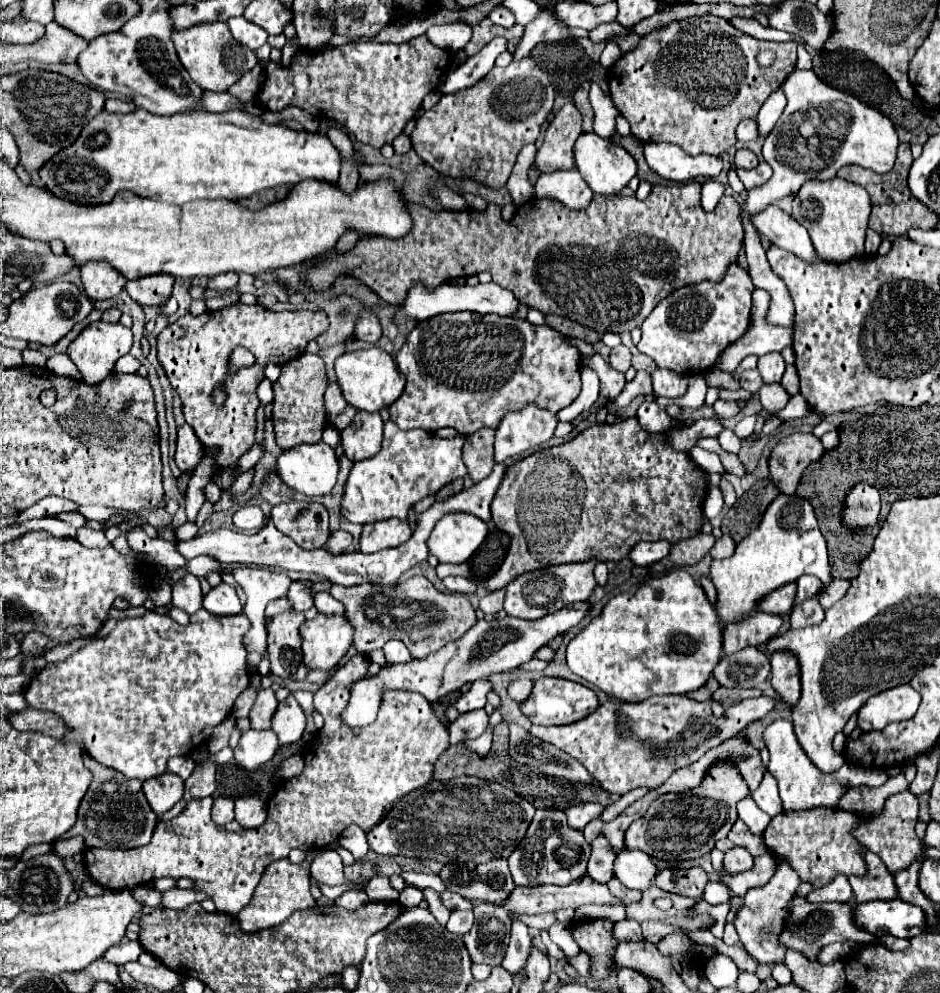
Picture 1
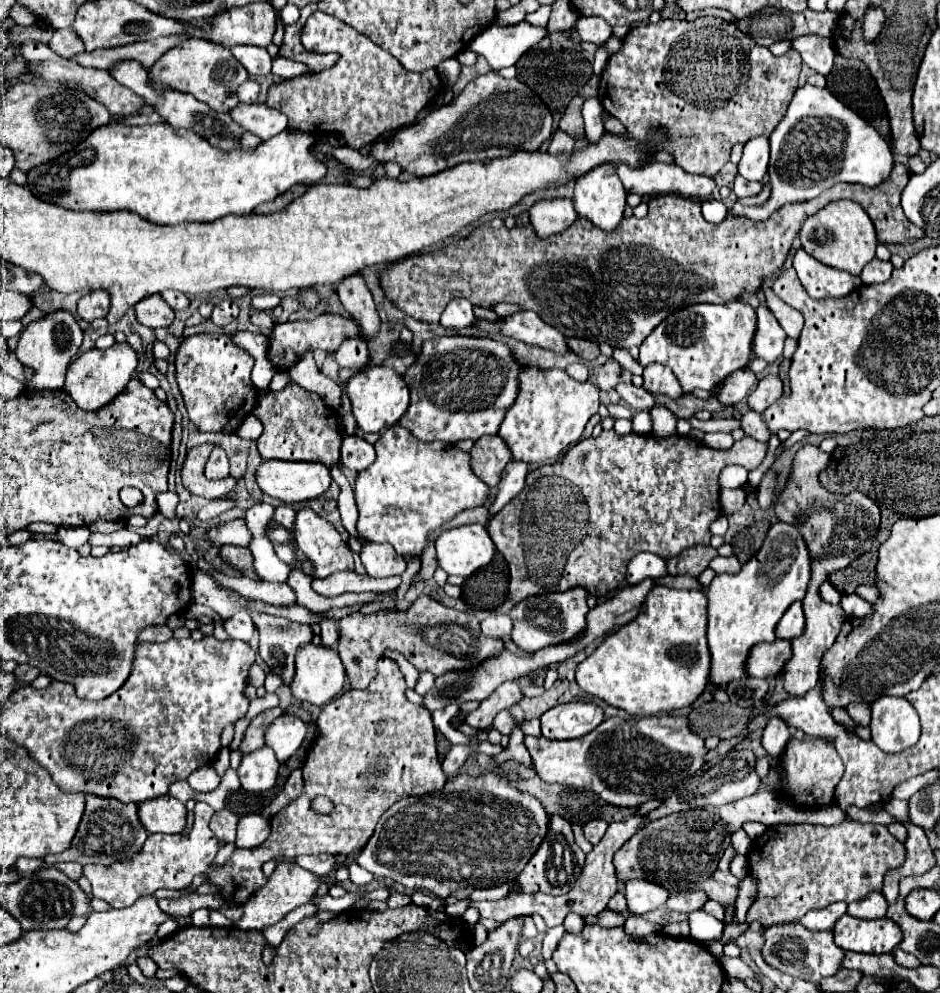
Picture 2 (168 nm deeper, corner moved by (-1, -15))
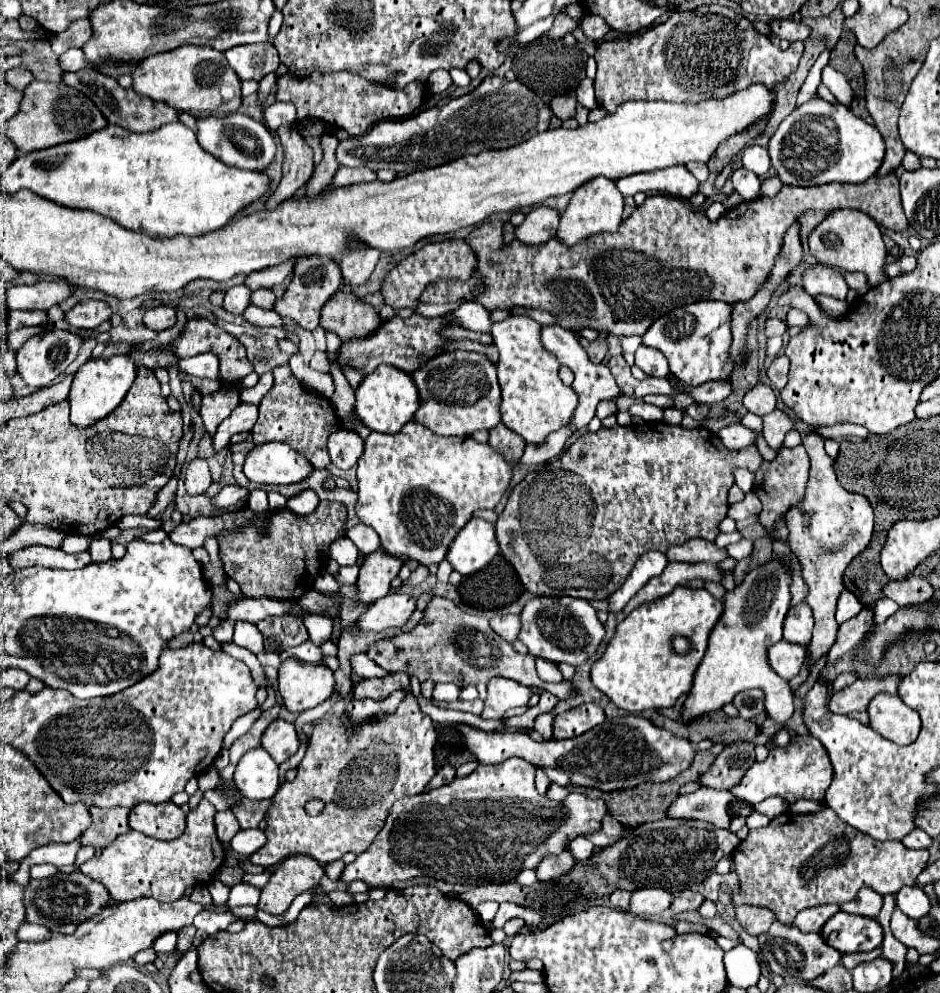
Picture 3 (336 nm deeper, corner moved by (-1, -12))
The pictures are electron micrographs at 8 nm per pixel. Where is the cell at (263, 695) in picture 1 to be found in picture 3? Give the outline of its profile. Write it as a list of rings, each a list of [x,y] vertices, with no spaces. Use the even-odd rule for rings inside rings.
[[[276,704],[274,708],[270,708],[270,710],[264,710],[262,716],[254,722],[254,726],[230,746],[230,764],[236,766],[238,760],[240,760],[248,750],[260,748],[260,738],[262,738],[264,730],[268,728],[268,724],[278,718],[278,712],[280,712],[280,706],[278,706],[278,704]]]

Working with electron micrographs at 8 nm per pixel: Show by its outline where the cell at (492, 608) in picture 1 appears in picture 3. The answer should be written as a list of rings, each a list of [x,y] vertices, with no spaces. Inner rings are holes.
[[[506,614],[506,616],[496,616],[490,620],[492,630],[502,636],[506,642],[514,642],[520,634],[520,616],[516,614]]]

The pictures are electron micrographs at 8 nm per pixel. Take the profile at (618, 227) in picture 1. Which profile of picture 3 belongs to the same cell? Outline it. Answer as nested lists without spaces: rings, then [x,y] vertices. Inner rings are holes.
[[[888,174],[884,178],[872,176],[864,184],[826,184],[826,186],[784,186],[776,196],[756,198],[748,202],[740,202],[734,208],[728,208],[720,220],[712,222],[706,214],[692,210],[688,202],[672,198],[672,196],[648,196],[642,206],[638,206],[628,220],[620,224],[614,234],[592,236],[592,240],[584,240],[584,244],[576,244],[576,248],[564,248],[556,244],[556,240],[548,240],[540,246],[524,246],[518,240],[504,246],[502,240],[502,222],[490,222],[482,228],[474,228],[468,234],[470,246],[476,250],[478,256],[478,270],[472,274],[468,282],[460,280],[438,280],[430,284],[424,294],[420,296],[422,302],[458,302],[464,296],[470,296],[470,290],[478,284],[484,284],[484,294],[478,296],[478,302],[488,308],[504,308],[510,310],[512,306],[524,308],[538,308],[546,310],[556,316],[562,328],[578,332],[580,328],[588,326],[592,330],[600,330],[600,334],[616,334],[616,336],[642,336],[654,320],[664,316],[666,312],[686,306],[698,300],[722,300],[734,304],[736,300],[752,298],[758,288],[760,280],[766,280],[772,264],[780,252],[782,236],[788,224],[800,218],[800,212],[808,208],[824,208],[824,210],[838,210],[838,208],[854,208],[878,224],[890,230],[904,230],[908,220],[904,216],[898,192],[898,178],[896,174]]]

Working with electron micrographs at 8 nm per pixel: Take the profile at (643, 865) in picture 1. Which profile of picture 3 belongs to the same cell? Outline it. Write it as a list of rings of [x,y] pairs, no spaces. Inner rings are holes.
[[[640,888],[632,892],[630,900],[630,912],[638,916],[650,916],[650,914],[662,914],[670,908],[672,894],[662,888]]]

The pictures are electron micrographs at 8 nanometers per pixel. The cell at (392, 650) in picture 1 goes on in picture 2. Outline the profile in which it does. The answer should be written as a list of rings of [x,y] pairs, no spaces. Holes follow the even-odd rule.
[[[420,671],[420,673],[418,673],[418,681],[416,681],[414,691],[416,691],[418,695],[424,695],[424,691],[428,691],[428,689],[432,687],[432,683],[434,683],[434,675],[428,673],[428,671]]]

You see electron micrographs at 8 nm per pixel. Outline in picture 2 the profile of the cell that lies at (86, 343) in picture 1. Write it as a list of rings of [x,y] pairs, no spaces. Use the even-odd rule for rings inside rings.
[[[114,343],[110,349],[104,349],[104,351],[94,347],[70,363],[66,371],[64,391],[70,393],[70,397],[76,401],[80,409],[96,411],[124,391],[124,387],[128,385],[128,381],[136,371],[136,363],[138,363],[136,351],[128,343]]]

